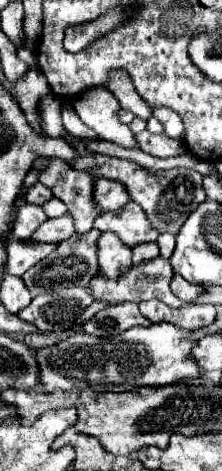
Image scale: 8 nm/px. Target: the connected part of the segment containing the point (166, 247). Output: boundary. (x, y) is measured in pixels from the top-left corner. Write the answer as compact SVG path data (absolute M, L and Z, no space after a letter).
M160 234L160 238L158 238L156 242L158 242L158 246L160 246L160 256L162 256L162 258L170 258L172 252L174 252L174 246L176 246L176 236Z

